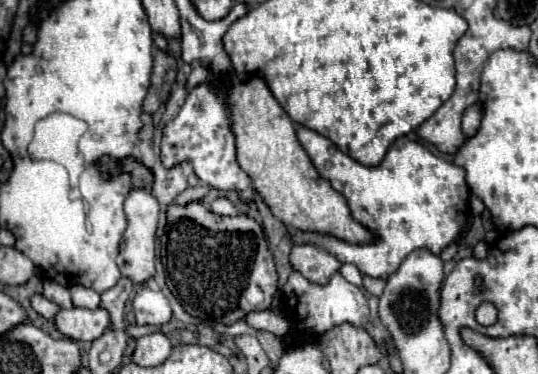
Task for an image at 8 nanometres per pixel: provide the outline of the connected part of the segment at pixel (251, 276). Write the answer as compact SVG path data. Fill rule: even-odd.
M188 202L186 206L178 206L178 204L170 204L168 210L168 256L166 256L166 284L170 288L170 292L180 300L180 304L184 306L184 310L204 322L222 322L222 324L234 324L238 320L242 320L248 312L252 310L264 310L266 306L270 306L268 302L262 302L260 306L252 306L248 304L248 300L244 298L244 290L248 288L248 284L256 284L258 288L262 288L264 296L274 296L276 292L276 266L274 266L274 258L270 258L270 248L268 242L264 238L264 230L262 226L252 220L250 216L242 214L242 216L218 216L214 212L208 210L208 206L204 202Z

